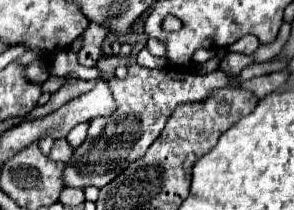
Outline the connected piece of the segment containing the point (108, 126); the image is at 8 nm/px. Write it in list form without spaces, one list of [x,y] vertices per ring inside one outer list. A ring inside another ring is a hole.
[[[131,64],[127,68],[127,76],[121,78],[109,78],[107,80],[111,94],[115,98],[115,112],[103,118],[93,118],[89,122],[87,140],[73,152],[69,166],[65,168],[65,184],[73,188],[103,188],[111,180],[115,180],[131,162],[141,158],[151,142],[161,134],[165,128],[167,118],[173,114],[173,110],[179,104],[185,102],[199,102],[209,92],[223,88],[229,84],[229,78],[215,70],[211,74],[199,76],[189,70],[177,70],[177,68],[161,68],[161,70],[149,70],[139,64]]]

